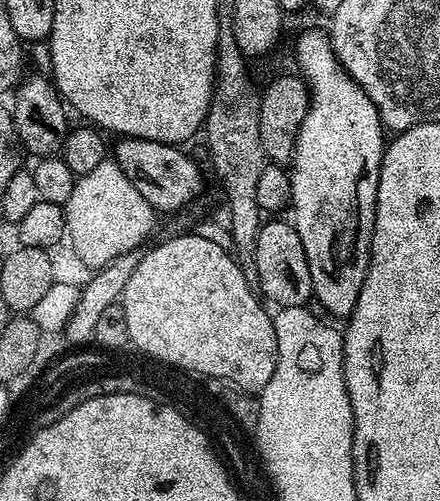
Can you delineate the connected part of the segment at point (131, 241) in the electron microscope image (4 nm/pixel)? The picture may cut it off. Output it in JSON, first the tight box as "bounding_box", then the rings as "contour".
{"bounding_box":[62,160,158,268],"contour":[[[105,160],[98,168],[79,175],[70,200],[64,202],[62,209],[67,241],[72,241],[73,252],[91,268],[104,267],[124,253],[139,251],[158,218],[157,211],[126,180],[126,172],[114,160]]]}

